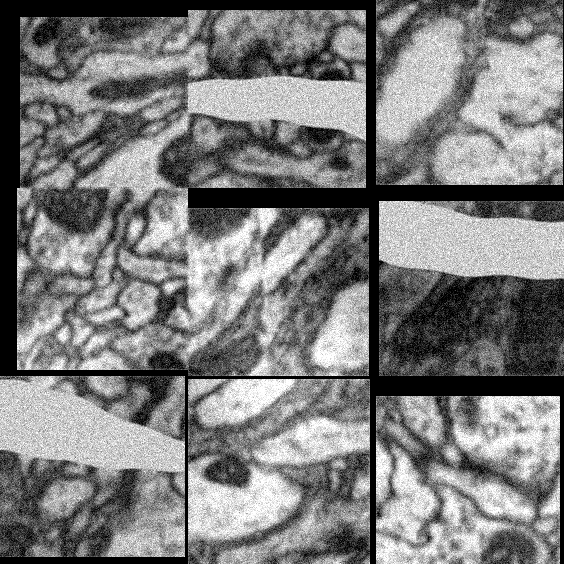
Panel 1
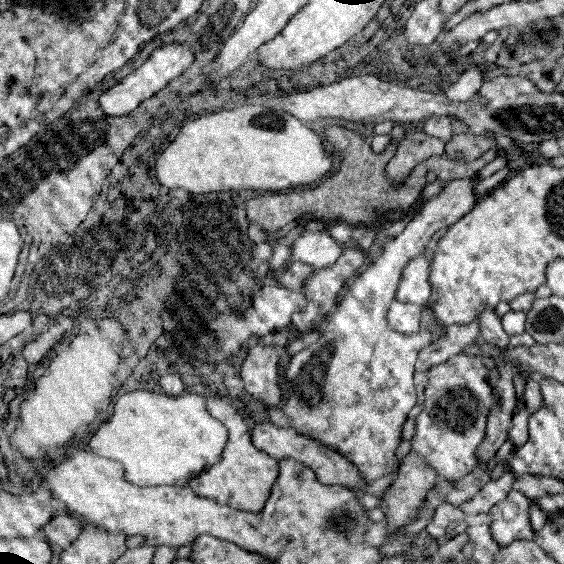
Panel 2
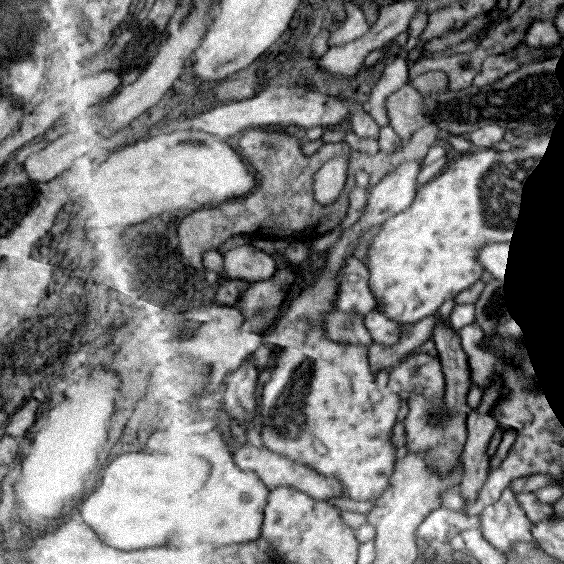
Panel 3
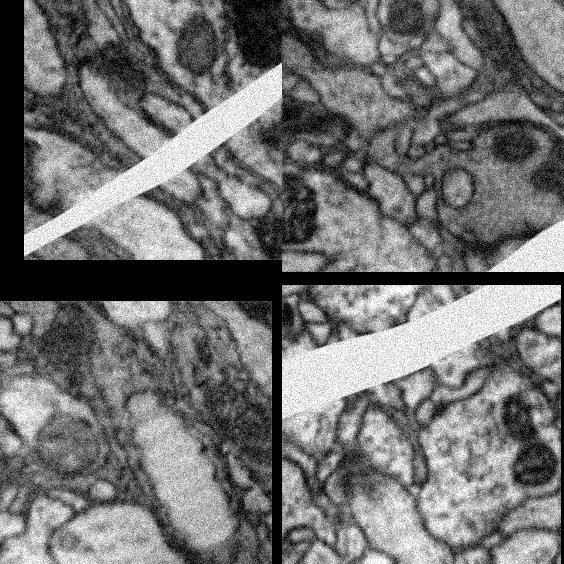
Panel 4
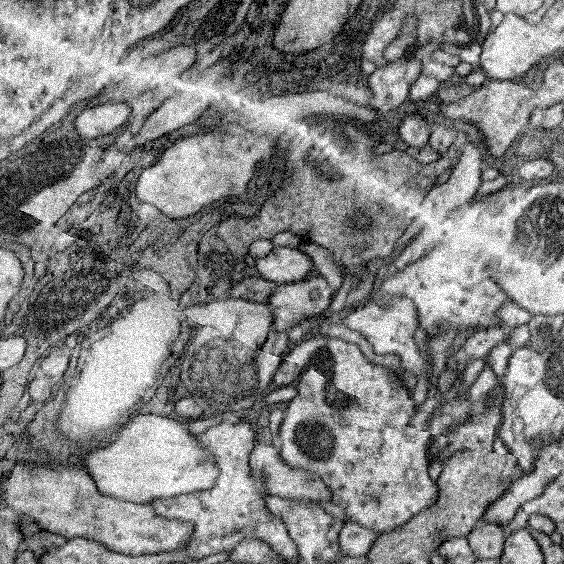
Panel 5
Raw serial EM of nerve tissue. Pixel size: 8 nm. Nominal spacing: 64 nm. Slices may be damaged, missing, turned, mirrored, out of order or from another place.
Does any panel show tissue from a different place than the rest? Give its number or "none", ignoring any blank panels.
none

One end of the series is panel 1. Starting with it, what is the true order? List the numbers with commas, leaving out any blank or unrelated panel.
1, 2, 3, 4, 5

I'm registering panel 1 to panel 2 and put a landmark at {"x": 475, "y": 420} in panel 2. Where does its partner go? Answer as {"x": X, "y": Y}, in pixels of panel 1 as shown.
{"x": 94, "y": 209}

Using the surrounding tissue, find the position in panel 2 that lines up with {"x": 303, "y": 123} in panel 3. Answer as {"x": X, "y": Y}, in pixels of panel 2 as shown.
{"x": 376, "y": 114}

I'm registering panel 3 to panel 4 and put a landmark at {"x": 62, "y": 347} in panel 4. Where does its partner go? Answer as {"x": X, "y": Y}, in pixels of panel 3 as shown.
{"x": 167, "y": 275}

